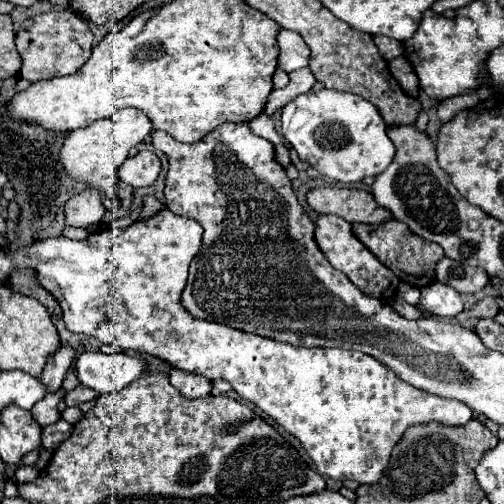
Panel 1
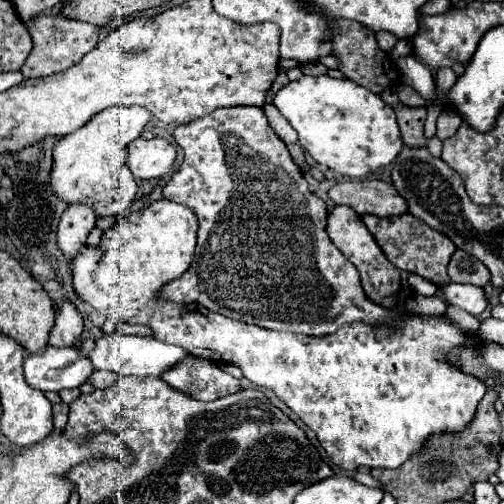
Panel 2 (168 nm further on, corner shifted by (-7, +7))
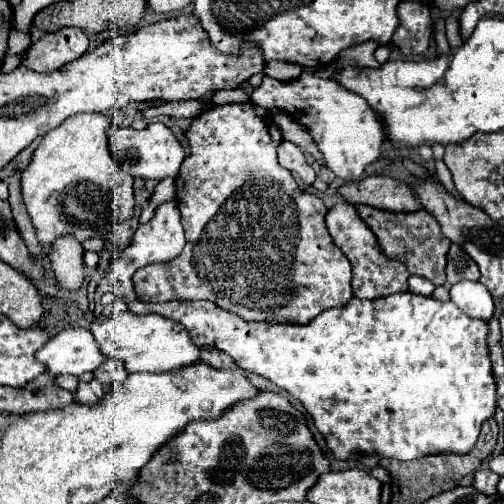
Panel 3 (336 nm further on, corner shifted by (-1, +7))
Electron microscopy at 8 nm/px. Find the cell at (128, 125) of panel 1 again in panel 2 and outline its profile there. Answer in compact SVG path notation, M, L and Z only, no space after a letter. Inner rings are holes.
M111 107L103 113L95 115L83 129L61 137L53 147L53 171L51 171L51 187L59 195L59 199L67 203L87 203L91 205L99 217L119 215L123 209L131 205L137 193L137 181L127 167L127 145L139 139L141 131L149 125L151 113L145 107Z

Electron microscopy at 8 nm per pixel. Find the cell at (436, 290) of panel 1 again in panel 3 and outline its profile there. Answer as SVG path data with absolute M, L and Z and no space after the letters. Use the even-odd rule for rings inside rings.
M461 281L451 287L451 301L469 317L475 319L491 319L493 315L493 299L483 283Z

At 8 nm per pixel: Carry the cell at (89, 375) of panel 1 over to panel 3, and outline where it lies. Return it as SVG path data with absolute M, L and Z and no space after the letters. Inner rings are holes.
M121 311L109 317L97 317L91 325L91 333L101 353L125 361L129 373L167 373L199 361L199 347L191 341L187 329L181 323L157 313L137 315L131 311Z

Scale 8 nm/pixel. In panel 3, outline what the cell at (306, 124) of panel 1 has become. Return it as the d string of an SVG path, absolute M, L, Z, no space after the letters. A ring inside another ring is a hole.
M303 71L297 79L283 83L265 75L263 83L253 89L251 99L267 109L277 107L305 125L323 151L327 167L343 181L359 181L365 167L379 157L379 149L385 141L381 119L365 105L363 97L341 89L333 79L319 79L313 71Z

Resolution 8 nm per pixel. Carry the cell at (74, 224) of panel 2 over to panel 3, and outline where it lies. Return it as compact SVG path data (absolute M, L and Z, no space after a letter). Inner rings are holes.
M61 237L55 241L53 253L49 255L49 263L53 267L59 287L63 289L75 291L87 277L83 265L83 247L71 237Z

